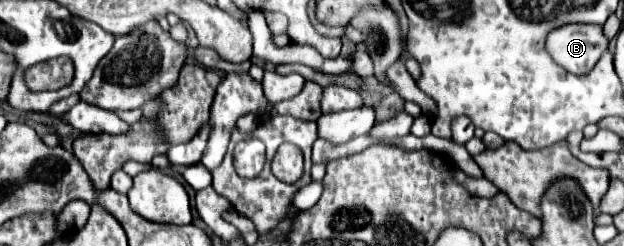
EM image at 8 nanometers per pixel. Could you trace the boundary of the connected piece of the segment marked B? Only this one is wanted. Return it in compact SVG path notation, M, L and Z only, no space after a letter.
M564 24L546 36L546 52L572 74L588 74L608 50L608 38L598 24Z

